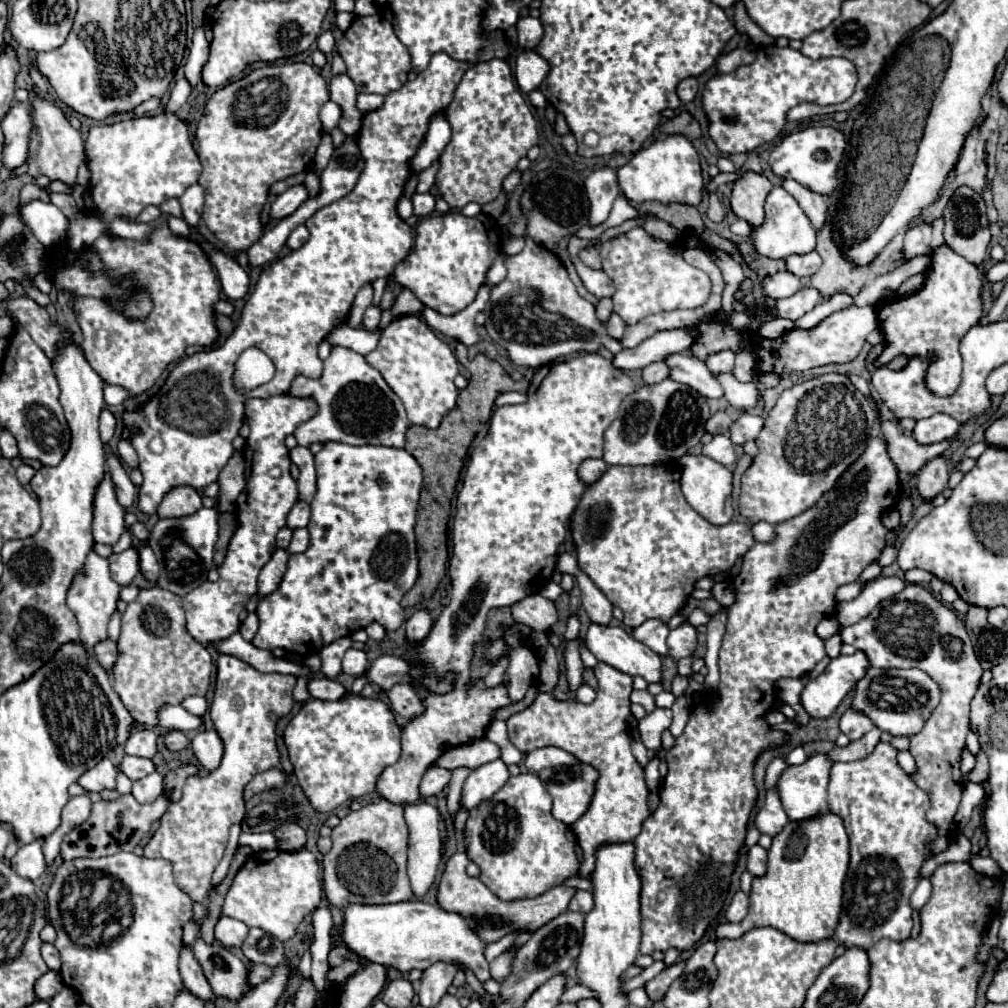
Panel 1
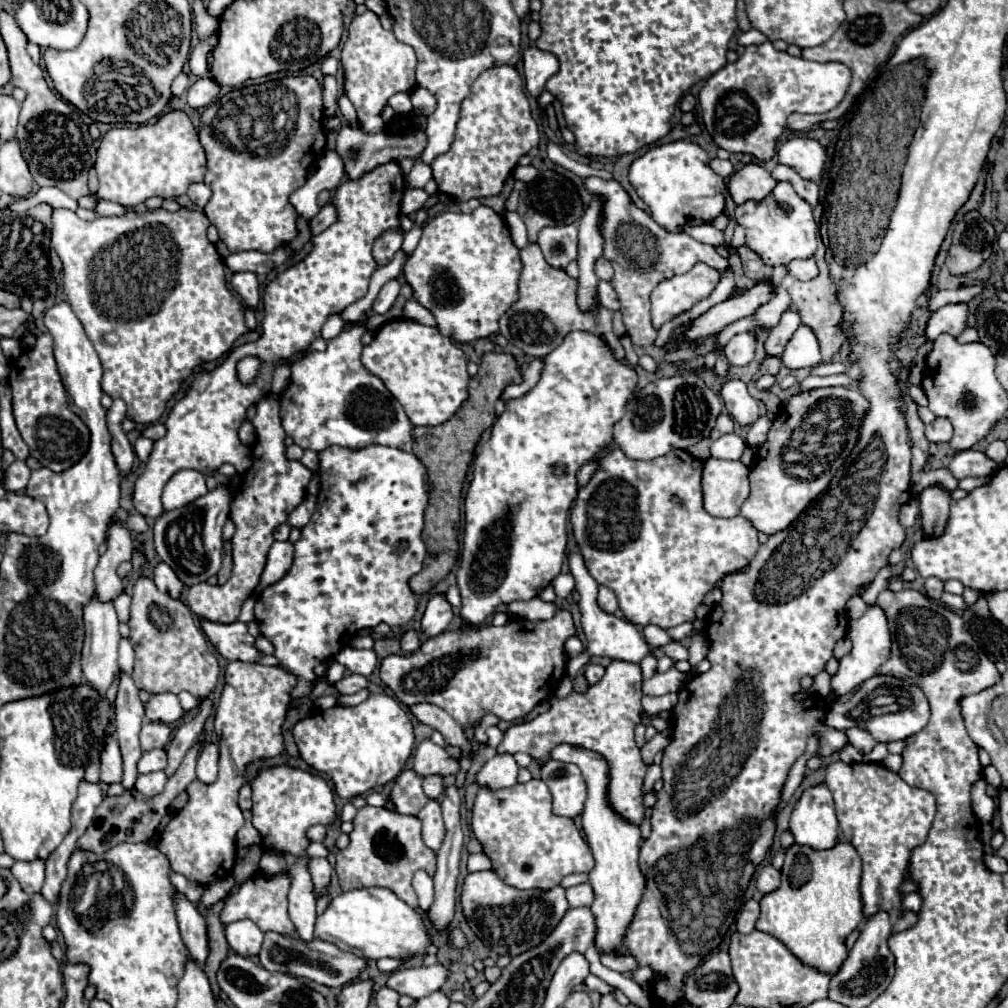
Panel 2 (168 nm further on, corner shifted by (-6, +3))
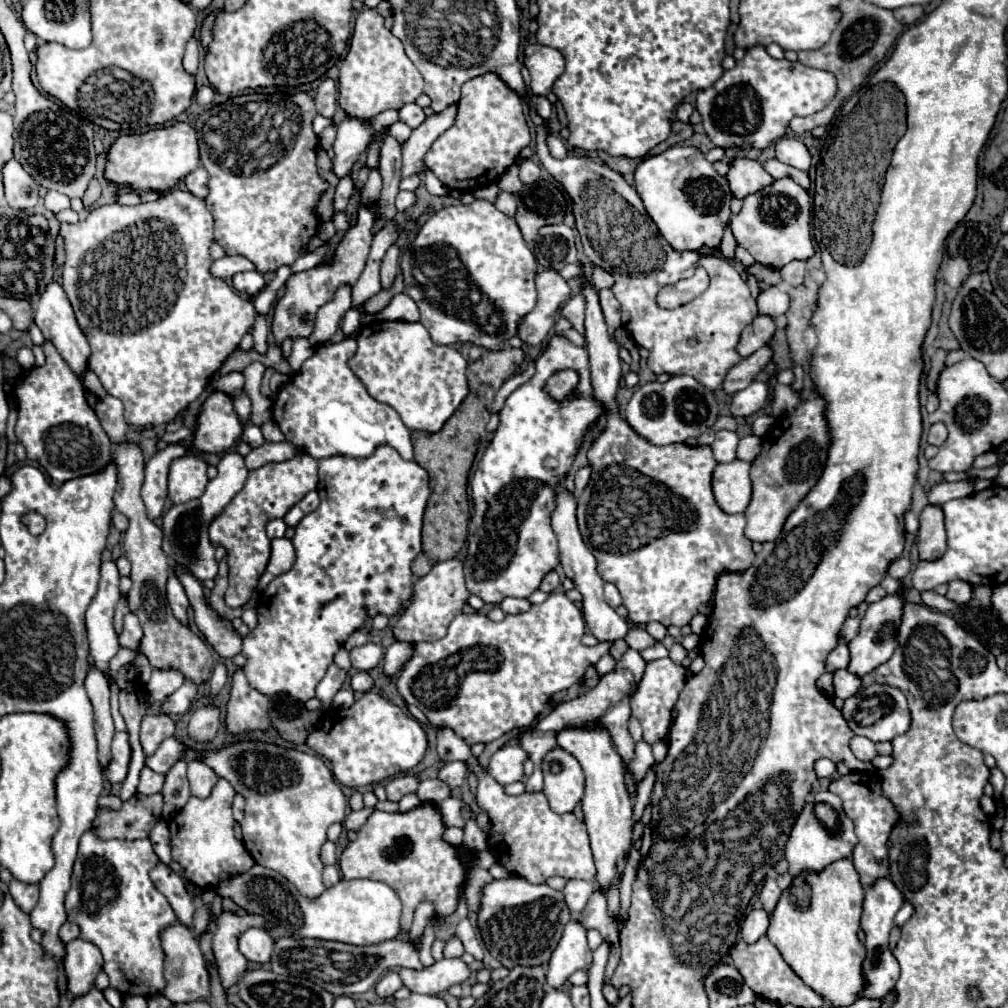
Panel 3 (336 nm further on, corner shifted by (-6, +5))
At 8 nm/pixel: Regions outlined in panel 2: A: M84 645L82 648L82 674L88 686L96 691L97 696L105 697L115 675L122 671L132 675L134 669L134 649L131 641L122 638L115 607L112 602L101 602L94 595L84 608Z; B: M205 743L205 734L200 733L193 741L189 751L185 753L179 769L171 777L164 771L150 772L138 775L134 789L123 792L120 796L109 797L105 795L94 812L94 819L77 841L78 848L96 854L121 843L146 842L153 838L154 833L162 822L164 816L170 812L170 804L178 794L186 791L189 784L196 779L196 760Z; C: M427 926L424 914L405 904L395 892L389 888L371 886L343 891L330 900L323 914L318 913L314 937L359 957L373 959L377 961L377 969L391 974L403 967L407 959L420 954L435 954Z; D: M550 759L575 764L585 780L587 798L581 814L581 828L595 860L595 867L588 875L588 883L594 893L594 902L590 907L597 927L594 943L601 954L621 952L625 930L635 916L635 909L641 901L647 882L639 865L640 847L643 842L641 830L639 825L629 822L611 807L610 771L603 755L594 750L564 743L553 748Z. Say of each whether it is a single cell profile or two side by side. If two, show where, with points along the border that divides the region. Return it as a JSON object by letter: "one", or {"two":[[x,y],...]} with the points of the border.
{"A":{"two":[[122,638],[117,647],[117,665],[120,670]]},"B":{"two":[[168,777],[162,790],[154,795],[145,795],[134,789]]},"C":{"two":[[406,959],[379,957],[376,960]]},"D":"one"}

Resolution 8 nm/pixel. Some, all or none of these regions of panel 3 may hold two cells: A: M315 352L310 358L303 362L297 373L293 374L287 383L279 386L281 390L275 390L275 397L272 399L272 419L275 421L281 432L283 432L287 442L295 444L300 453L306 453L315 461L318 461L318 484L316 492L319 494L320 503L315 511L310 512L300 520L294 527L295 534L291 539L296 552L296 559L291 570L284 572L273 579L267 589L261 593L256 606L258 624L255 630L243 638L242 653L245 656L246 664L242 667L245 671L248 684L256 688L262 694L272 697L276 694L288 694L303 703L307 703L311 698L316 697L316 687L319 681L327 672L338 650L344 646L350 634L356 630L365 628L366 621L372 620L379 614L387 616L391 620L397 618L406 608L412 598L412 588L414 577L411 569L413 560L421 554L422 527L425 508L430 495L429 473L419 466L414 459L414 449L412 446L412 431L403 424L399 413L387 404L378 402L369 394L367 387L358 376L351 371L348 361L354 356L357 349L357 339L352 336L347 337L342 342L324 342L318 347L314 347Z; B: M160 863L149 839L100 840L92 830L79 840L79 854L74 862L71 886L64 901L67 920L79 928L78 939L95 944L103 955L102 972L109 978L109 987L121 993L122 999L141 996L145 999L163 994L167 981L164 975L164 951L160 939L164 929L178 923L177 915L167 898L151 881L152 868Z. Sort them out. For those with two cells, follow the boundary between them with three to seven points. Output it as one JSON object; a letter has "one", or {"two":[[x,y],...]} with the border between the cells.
{"A":{"two":[[413,459],[404,459],[390,445],[382,444],[364,457],[337,454],[318,461]]},"B":"one"}

